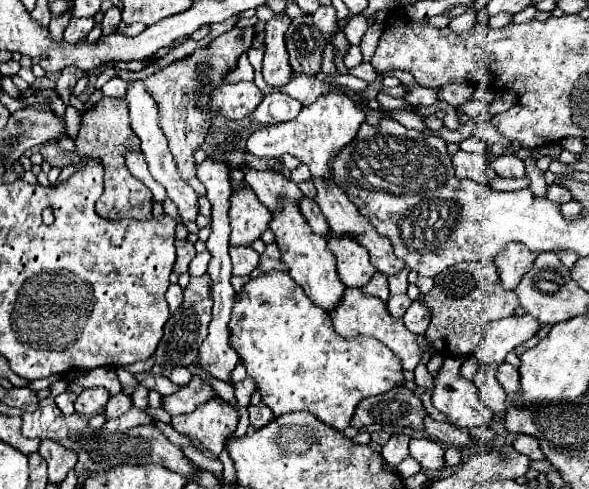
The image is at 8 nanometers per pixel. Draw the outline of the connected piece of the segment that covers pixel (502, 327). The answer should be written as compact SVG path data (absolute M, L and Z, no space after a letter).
M528 314L488 322L486 326L478 328L478 332L484 336L484 344L476 356L482 364L502 364L508 352L532 338L540 328L542 324Z

